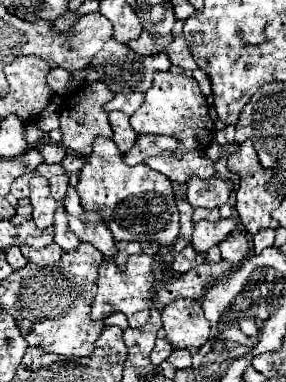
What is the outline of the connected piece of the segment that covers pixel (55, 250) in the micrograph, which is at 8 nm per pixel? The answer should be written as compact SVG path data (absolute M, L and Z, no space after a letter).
M55 243L47 245L43 249L35 249L35 247L25 245L25 247L21 247L21 253L29 259L29 263L33 263L37 267L47 267L47 265L53 265L53 263L57 263L61 259L63 249L59 245L55 245Z

